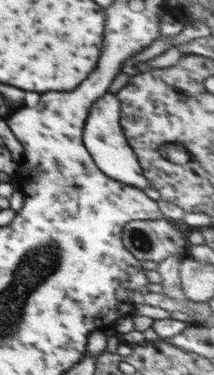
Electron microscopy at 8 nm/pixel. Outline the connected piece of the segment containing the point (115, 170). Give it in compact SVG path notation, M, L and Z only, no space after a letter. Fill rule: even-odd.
M108 91L106 96L102 96L102 100L96 100L92 104L86 124L84 124L82 140L96 166L106 176L110 176L110 178L122 182L122 184L127 186L144 190L150 184L148 179L143 175L141 163L136 153L133 151L133 148L130 148L126 135L124 135L121 129L121 108L122 105L118 95L110 91Z

